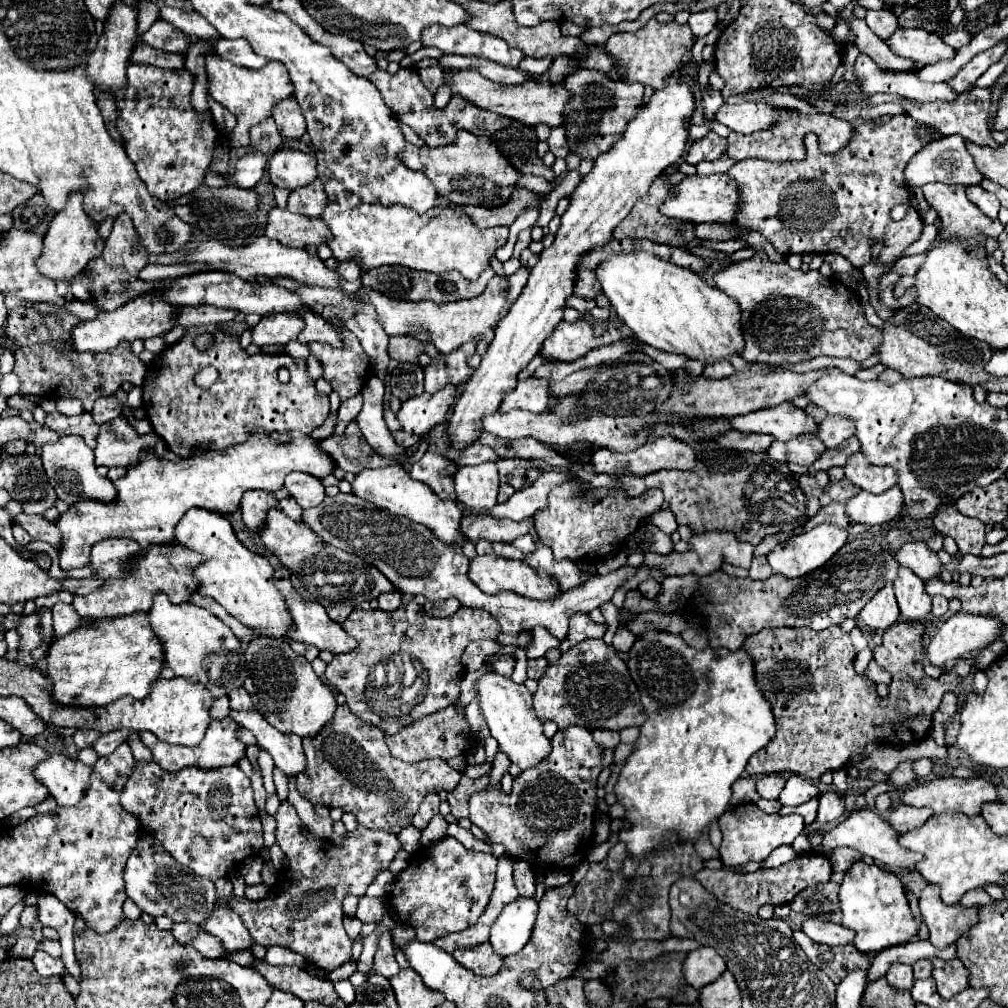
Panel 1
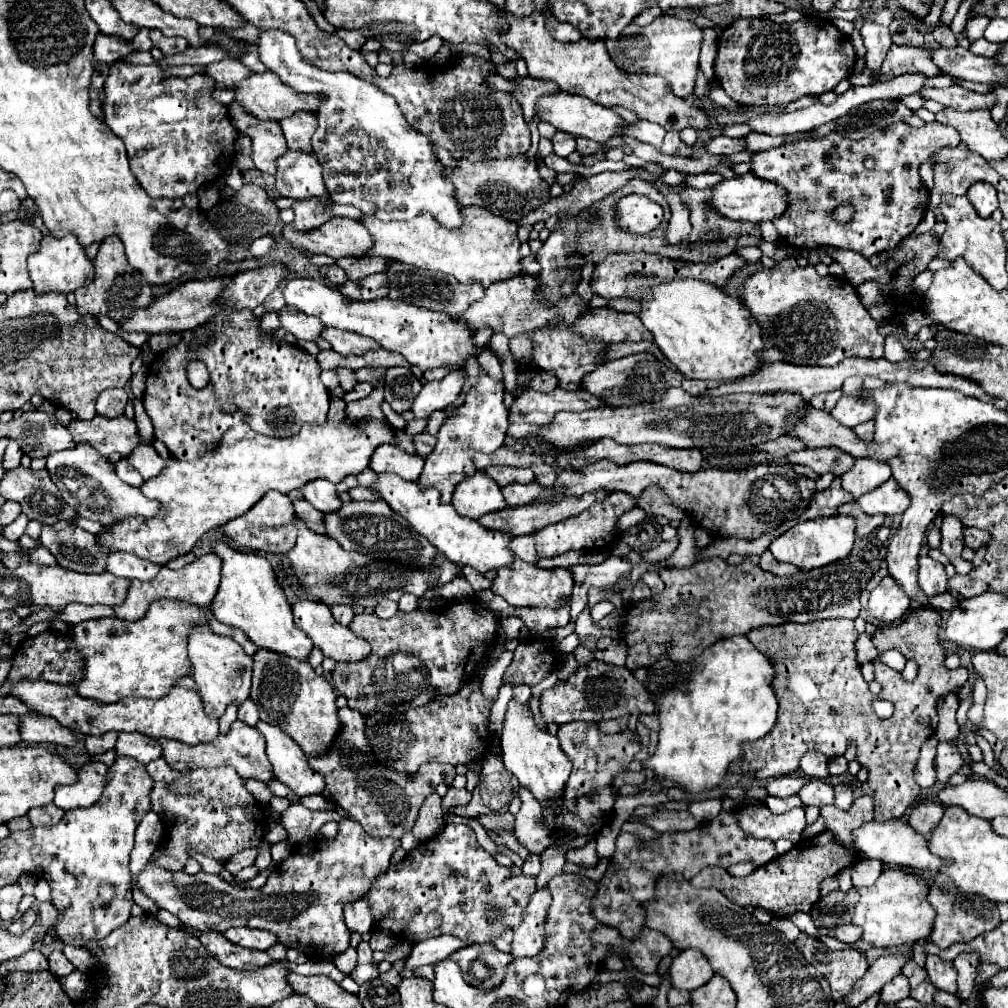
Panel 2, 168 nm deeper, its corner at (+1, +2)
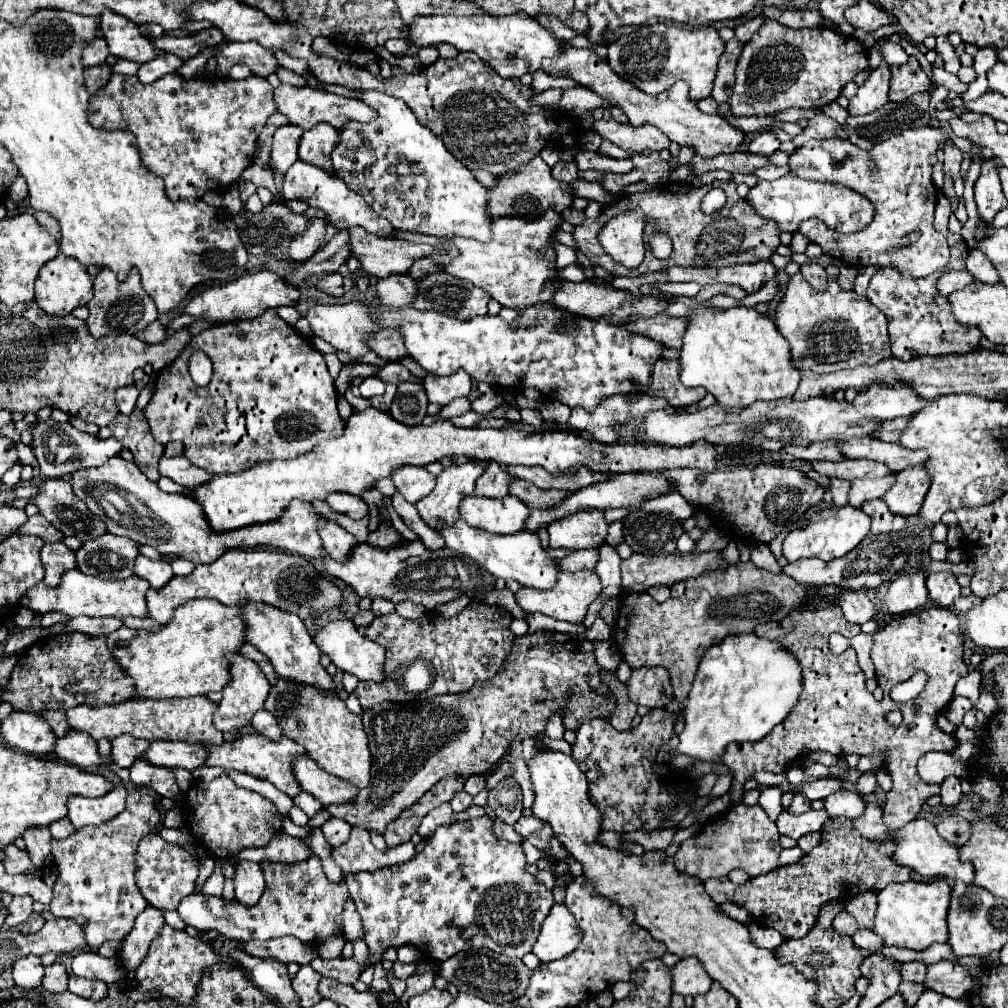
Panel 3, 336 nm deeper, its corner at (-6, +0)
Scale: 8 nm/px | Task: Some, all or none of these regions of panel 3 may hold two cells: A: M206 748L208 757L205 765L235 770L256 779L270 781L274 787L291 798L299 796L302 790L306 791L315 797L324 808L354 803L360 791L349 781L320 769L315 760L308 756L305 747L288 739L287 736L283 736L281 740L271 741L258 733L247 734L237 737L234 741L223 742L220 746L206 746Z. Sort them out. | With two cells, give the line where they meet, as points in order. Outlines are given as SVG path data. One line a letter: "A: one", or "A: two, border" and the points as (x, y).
A: two, border (307, 755), (299, 755), (291, 763), (295, 780), (302, 789)

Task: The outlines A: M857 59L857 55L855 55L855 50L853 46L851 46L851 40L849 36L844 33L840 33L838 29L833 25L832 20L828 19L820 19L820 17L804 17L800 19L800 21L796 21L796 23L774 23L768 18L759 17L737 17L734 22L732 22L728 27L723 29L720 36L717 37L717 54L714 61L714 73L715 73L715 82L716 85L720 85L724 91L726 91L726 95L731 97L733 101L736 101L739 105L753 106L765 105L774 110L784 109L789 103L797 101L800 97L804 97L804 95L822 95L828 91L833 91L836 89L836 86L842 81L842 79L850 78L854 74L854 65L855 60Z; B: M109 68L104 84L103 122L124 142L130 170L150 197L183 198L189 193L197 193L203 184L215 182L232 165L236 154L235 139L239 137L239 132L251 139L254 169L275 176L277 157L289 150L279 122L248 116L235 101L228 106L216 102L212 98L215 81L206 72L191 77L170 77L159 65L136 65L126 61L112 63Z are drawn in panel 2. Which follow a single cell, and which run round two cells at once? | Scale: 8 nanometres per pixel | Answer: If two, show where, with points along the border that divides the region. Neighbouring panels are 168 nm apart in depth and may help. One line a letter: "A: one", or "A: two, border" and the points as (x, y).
A: one
B: two, border (228, 105), (230, 121), (239, 131)

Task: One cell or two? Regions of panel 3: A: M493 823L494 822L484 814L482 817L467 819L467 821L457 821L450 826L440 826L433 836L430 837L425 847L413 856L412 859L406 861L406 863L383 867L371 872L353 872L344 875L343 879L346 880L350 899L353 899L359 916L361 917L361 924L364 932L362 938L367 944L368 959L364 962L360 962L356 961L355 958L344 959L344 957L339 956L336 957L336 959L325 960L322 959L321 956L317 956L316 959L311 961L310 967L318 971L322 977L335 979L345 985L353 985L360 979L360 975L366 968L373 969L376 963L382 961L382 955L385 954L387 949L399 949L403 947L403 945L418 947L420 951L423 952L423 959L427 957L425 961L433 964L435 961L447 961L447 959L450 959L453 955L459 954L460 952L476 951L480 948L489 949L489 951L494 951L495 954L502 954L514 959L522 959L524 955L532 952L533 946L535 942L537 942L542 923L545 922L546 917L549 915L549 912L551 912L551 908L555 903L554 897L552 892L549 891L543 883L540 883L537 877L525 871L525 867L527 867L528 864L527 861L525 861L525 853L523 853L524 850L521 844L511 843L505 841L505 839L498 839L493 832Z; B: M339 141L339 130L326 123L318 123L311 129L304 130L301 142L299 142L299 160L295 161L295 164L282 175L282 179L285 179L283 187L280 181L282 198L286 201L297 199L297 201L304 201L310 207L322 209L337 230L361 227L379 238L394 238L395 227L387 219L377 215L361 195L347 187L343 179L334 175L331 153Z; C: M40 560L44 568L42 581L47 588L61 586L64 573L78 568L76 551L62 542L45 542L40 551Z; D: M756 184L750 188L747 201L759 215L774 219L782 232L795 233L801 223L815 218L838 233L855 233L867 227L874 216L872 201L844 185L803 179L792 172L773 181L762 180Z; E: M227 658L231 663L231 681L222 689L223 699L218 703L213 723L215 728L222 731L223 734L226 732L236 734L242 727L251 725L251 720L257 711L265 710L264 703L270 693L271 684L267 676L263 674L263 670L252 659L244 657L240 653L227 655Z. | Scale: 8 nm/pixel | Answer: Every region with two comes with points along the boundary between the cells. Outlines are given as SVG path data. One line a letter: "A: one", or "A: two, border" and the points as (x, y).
A: one
B: two, border (299, 160), (320, 166), (333, 174)
C: one
D: one
E: one

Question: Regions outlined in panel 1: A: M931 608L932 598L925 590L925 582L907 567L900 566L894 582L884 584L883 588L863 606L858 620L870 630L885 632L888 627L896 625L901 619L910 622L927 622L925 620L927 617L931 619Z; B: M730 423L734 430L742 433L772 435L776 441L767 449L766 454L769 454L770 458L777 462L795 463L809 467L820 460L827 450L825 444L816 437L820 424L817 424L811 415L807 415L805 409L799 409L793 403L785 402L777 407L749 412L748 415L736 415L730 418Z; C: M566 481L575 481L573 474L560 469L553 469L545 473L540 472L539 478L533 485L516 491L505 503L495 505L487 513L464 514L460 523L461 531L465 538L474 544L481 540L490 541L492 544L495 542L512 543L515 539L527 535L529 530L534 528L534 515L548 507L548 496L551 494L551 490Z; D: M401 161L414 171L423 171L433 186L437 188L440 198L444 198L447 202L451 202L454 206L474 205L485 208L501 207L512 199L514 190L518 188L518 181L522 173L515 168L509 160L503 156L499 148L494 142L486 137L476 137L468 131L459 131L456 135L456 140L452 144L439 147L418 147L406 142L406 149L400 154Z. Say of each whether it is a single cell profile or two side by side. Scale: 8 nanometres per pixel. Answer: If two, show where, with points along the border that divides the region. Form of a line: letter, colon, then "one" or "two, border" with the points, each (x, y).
A: two, border (893, 582), (893, 593), (901, 618)
B: two, border (815, 436), (813, 434), (801, 434), (786, 441), (776, 440)
C: two, border (487, 514), (493, 517), (510, 518), (514, 521), (533, 518)
D: one

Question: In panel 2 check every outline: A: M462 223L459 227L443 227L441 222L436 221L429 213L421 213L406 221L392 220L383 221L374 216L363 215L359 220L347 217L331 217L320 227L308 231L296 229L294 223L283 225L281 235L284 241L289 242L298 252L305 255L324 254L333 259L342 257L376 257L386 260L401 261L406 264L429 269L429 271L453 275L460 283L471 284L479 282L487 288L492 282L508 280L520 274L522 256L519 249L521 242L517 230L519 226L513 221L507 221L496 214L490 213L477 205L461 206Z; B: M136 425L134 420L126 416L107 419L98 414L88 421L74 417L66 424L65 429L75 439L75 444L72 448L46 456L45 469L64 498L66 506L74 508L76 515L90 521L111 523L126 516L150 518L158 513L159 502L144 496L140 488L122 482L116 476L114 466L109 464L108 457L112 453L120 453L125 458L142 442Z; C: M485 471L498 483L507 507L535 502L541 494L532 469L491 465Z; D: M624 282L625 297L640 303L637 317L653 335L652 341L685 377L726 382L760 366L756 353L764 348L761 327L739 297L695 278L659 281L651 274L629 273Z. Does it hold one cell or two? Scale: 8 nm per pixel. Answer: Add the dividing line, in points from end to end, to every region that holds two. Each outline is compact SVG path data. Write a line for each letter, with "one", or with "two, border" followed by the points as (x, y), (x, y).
A: two, border (359, 220), (370, 234), (372, 240), (372, 243), (364, 252), (365, 255)
B: two, border (75, 442), (88, 442), (107, 457)
C: two, border (534, 482), (530, 481), (525, 484), (511, 482), (501, 488)
D: one

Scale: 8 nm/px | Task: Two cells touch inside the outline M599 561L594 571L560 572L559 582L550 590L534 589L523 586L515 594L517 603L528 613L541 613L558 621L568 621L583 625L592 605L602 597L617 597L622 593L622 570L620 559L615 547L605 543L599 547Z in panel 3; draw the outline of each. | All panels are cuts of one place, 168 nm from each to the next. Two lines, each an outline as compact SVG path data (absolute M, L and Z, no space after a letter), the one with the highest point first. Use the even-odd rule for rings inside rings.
M605 543L599 547L599 561L595 567L603 585L603 597L617 597L622 593L622 570L620 559L615 547Z
M590 570L578 572L560 572L559 582L550 590L534 589L523 586L515 594L517 603L528 613L541 613L558 621L568 621L577 625L583 625L592 605L597 600L601 600L603 585L598 573Z

